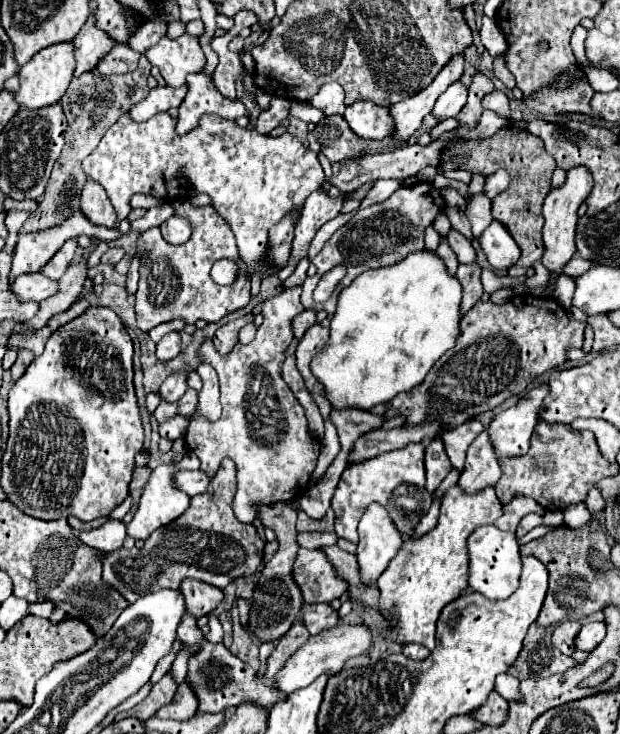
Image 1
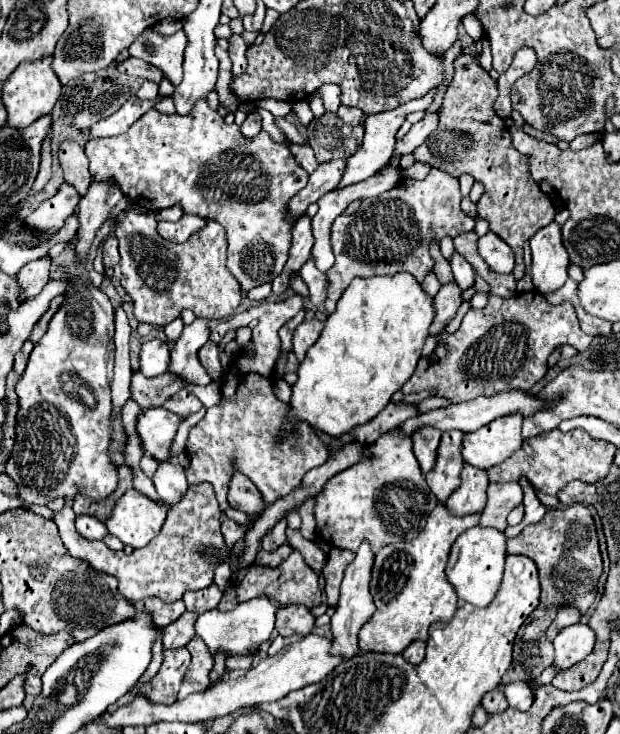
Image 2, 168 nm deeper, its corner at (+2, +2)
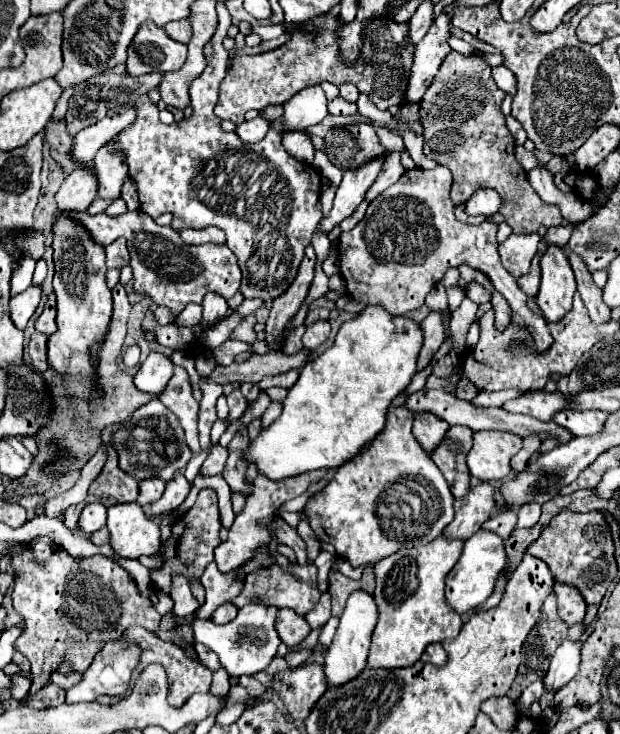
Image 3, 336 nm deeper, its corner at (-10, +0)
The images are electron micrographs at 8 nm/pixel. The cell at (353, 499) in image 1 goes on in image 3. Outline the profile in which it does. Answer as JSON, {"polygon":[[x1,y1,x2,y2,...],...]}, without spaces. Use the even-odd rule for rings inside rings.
{"polygon":[[390,406,386,412,386,428,378,438,364,450,364,454,358,454,348,462,348,466,340,466,334,478,304,506,304,514,316,538,320,542,330,542,336,548,336,554,348,560,354,568,376,564,402,548,428,544,452,522,454,498,430,454,412,436,412,416,414,414,406,406]]}

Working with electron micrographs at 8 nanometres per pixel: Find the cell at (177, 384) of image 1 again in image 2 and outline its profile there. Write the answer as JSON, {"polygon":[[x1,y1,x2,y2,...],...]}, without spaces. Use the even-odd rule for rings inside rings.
{"polygon":[[196,318,192,324,188,324,172,348,172,362,168,372,180,376,184,382,194,382,202,386,210,384,212,378,208,376,198,358,198,350,208,342,208,338,210,332,206,320]]}

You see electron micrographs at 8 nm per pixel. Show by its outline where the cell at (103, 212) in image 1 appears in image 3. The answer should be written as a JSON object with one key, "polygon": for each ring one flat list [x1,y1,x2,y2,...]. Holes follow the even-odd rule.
{"polygon":[[50,120,44,128,44,140,48,142,50,148,50,156,62,166,62,170,66,174,70,174,74,168,72,162,68,162,68,146,72,142,72,136,66,132,66,122,64,120]]}

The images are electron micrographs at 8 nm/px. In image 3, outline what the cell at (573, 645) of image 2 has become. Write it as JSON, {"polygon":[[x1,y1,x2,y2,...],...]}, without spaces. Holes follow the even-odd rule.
{"polygon":[[564,640,554,656,550,658,550,666,548,666,548,672,544,676,544,694,540,696,538,704,542,708,548,708,552,704,552,694,556,694,564,684,568,684,576,672,578,672,578,666,580,666,580,650,582,650,582,644,580,642,572,642,572,640]]}

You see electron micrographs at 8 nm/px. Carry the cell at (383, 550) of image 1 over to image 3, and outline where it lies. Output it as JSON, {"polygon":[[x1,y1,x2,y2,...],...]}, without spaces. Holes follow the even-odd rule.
{"polygon":[[362,590,352,592,348,602,346,602,344,614,340,616,340,626,336,630,332,646,326,654,324,674,326,674,328,688,336,688,336,686,350,682,352,678,356,678,366,668,366,658,368,658,368,648,370,648,372,630,376,626,376,618,378,618,378,614,376,614,374,598,370,594,364,594]]}

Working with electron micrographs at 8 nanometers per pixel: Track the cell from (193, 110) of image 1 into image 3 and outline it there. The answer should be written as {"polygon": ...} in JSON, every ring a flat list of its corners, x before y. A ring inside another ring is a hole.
{"polygon":[[306,132,282,134,282,144,300,162,308,162,310,164,314,160,314,146,312,146,312,140,310,140,310,136]]}

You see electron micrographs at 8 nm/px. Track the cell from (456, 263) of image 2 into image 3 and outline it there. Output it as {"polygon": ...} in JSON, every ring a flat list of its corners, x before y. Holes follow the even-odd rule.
{"polygon":[[472,282,472,286,468,286,468,294,466,294,472,302,476,302,476,304,486,304,486,302,490,302,492,300,492,294,486,290,486,288,482,288,482,286,478,286,476,282]]}

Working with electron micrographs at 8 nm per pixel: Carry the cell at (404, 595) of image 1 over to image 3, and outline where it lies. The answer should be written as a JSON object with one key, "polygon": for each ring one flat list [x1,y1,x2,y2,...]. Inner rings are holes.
{"polygon":[[440,536,434,542,424,544,416,550,400,550,396,554,380,560,378,564,374,564,374,570,376,570,374,602,378,606,378,624,372,634,368,668,394,670,394,668,412,666,416,660,420,660,420,656,428,644,444,642,448,638,454,638,460,632,460,628,462,628,460,616,454,610,448,610,448,606,444,602,444,578,458,562,458,558,462,554,462,546,464,546,462,542,448,542,448,540,444,540,444,536]]}

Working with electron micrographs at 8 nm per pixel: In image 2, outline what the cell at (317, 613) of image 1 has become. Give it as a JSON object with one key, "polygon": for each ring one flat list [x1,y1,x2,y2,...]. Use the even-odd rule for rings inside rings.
{"polygon":[[302,604,292,606,280,606,276,612,276,630,280,636,292,636,302,634,308,636,314,630,314,616,310,608]]}

